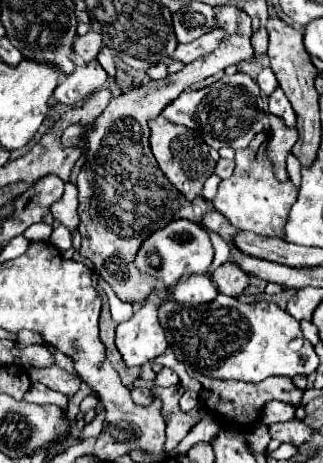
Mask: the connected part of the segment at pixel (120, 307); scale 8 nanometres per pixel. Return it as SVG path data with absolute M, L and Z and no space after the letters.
M100 276L98 277L98 284L104 289L108 297L112 319L117 323L130 319L134 314L134 306L130 303L122 302L112 288Z

